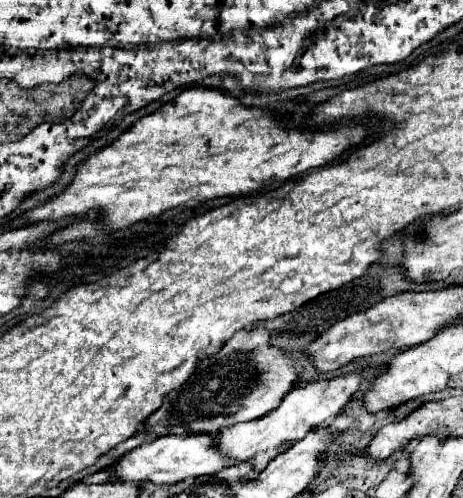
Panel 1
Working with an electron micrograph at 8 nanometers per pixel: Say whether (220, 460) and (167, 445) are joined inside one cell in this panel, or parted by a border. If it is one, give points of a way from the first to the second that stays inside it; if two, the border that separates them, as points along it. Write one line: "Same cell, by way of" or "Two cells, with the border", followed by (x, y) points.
Same cell, by way of (194, 452)

